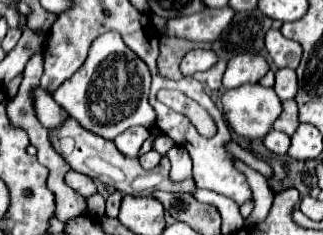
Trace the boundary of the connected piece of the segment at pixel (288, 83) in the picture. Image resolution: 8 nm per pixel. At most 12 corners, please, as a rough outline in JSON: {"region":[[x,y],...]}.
{"region":[[293,69],[275,73],[273,89],[281,101],[297,95],[297,75]]}

